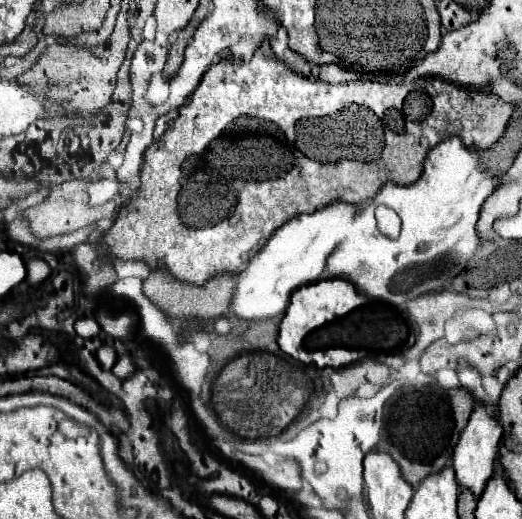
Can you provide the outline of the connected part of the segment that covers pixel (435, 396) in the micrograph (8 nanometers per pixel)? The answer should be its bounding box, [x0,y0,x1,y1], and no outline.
[381,385,475,487]

